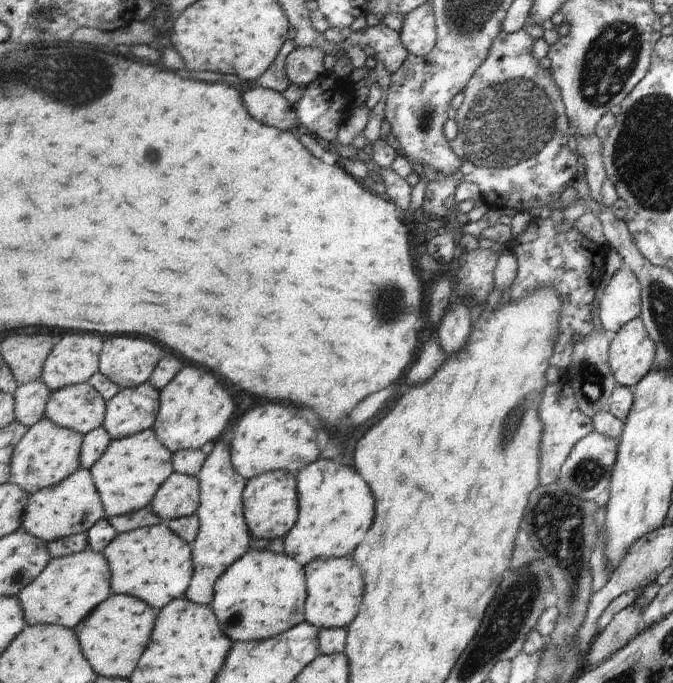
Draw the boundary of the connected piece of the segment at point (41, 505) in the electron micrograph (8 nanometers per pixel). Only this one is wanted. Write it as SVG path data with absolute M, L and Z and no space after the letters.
M81 468L58 485L49 486L30 495L22 528L50 543L60 538L88 532L103 518L107 518L107 513L92 472L90 469Z

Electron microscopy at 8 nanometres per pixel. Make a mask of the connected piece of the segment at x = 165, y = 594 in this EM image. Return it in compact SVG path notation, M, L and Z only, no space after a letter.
M168 525L118 534L103 553L110 562L112 592L143 599L157 611L175 599L185 597L195 574L190 542L175 534Z

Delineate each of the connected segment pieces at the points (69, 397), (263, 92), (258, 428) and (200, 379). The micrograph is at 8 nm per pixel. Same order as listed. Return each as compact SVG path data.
M89 382L67 386L51 394L46 417L59 426L86 435L104 426L106 401Z
M254 87L243 94L243 100L259 122L287 131L302 129L295 104L276 90Z
M261 404L248 410L233 430L230 441L231 458L235 470L247 481L255 476L277 470L296 473L319 460L321 450L315 441L317 430L299 414L295 406L281 404Z
M187 366L173 382L160 390L159 414L155 421L155 434L172 452L191 449L209 449L229 426L237 406L219 380L201 368Z

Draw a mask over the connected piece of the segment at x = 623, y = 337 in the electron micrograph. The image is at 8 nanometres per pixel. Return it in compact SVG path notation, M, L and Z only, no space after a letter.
M641 317L628 322L613 335L610 367L619 385L636 386L654 369L656 341Z

